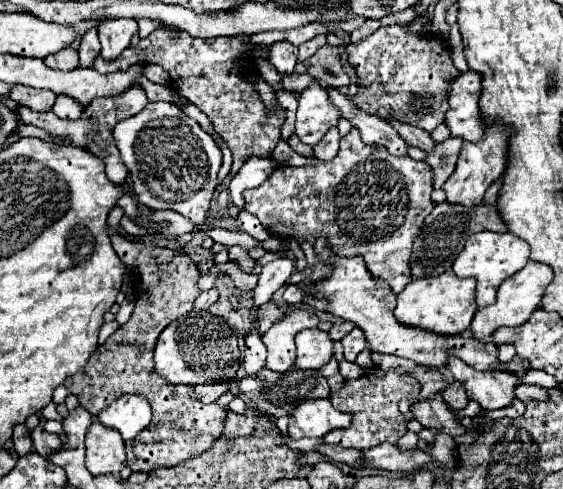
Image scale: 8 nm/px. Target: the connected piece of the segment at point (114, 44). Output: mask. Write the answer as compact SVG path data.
M119 18L119 20L107 20L99 24L99 42L101 42L101 58L105 62L111 62L119 58L119 54L129 46L133 34L137 32L137 22Z

